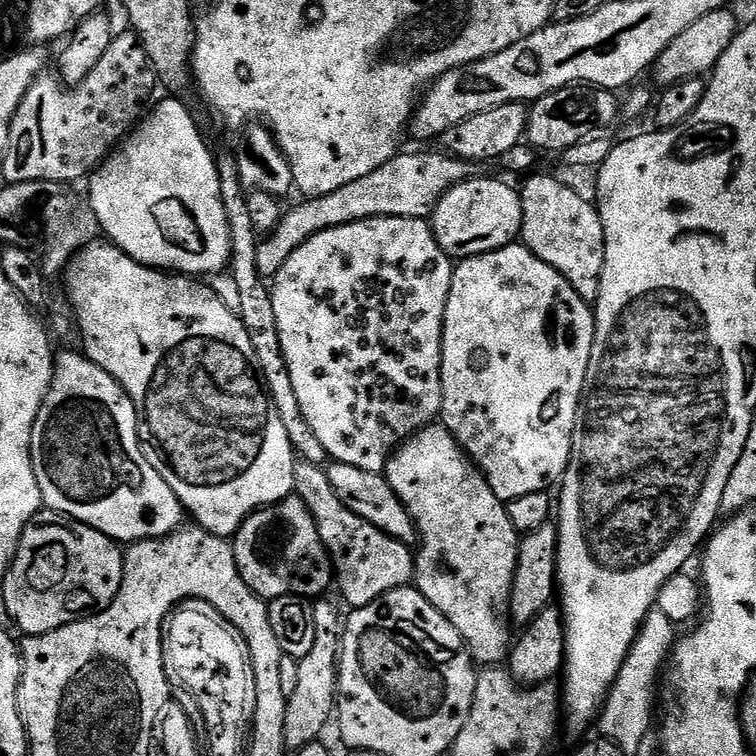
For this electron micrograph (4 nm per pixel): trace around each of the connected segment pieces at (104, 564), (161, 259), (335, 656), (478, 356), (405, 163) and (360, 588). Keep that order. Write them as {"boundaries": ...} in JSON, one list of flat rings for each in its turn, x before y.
{"boundaries":[[[40,510,33,520,29,519,25,523,20,533,20,545,12,559,6,582,2,585,4,604,13,622,24,631,25,637,41,636,106,610,118,594,123,577,124,552,117,541,61,512]],[[168,98,164,100,156,109,149,111,136,125,134,134,129,134,120,141,118,147,109,152,104,163,92,173,88,184,88,204,93,216,96,218,99,231,104,232,109,241,120,248,130,258,134,258,139,264,145,264,147,268,158,268,173,274,183,274,189,278,208,278,213,274,220,274,229,267,231,250,231,236,228,233,226,210,223,209,222,198,220,197,220,175,216,169,216,156,208,149,208,144,204,141,204,136,200,133,200,128,196,125,194,117,188,113,186,105,180,98]],[[320,598,313,603,314,646,298,660,298,686,288,696,284,743,289,749,305,748,321,739,324,727,333,723,338,708,338,677,340,674,340,642,342,639,342,612,330,601]],[[513,242,493,252,481,256,469,256,467,260,455,265,450,286,450,298,446,302,444,315,444,349,440,355,440,377,442,378,442,406,439,419,444,427,452,431,454,439,468,453,468,459,483,472,490,490,505,502,522,498,522,494,548,492,551,484,555,485,568,469,568,460,572,457,572,431,576,428,576,416,580,413,580,398,584,394,584,383,590,366,590,354,594,346,596,318,594,308,589,301,582,299,542,258,538,258,523,243]],[[442,150,420,152,418,154,399,153,390,162,384,163,378,170,365,178,350,182,332,194,305,199,304,203,285,211,279,226,269,233,257,248,257,268,261,275,273,277,285,264,286,258,310,237,326,229,351,224,356,220,365,220,374,216,431,217,436,204,455,184,471,179,473,165,460,160]],[[305,462,296,465,295,495,310,510,318,526,328,559,332,562,335,587,340,587,349,609,355,610,385,596,390,590,409,587,416,575,414,552,409,545,390,538,378,526,366,522,354,510,350,510,338,498,334,486,330,486,327,471,319,464]]]}

